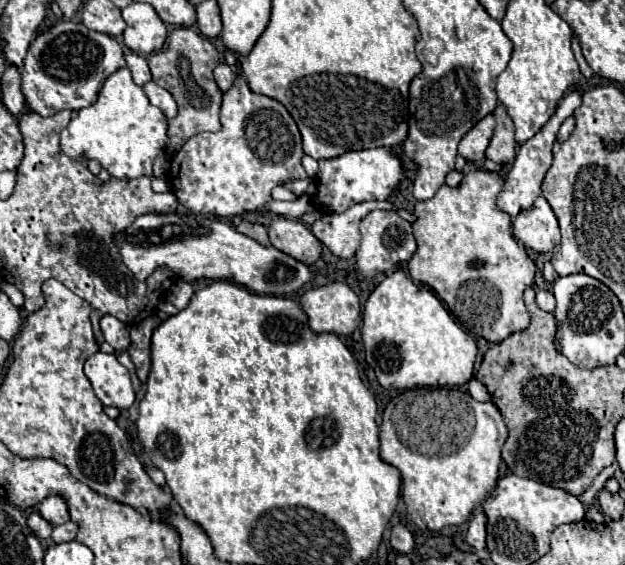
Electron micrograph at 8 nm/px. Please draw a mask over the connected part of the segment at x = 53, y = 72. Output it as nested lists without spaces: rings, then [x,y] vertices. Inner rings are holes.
[[[60,21],[32,41],[22,69],[22,93],[30,109],[42,117],[62,109],[78,111],[90,107],[98,99],[104,81],[122,67],[126,67],[126,61],[114,37],[92,31],[84,23]]]

